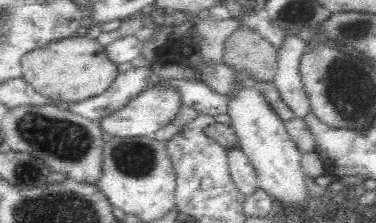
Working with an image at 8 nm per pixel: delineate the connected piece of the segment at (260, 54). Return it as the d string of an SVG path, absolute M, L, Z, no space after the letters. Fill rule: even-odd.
M239 25L227 38L222 61L227 65L251 70L259 81L274 77L278 62L277 48L270 39L250 27Z

